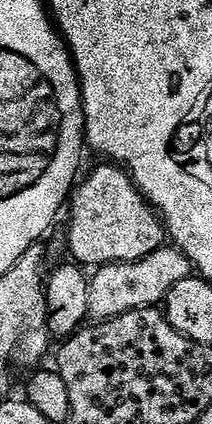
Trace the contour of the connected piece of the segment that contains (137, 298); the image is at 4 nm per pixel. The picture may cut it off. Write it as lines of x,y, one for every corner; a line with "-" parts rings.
171,244
160,246
157,252
149,252
149,256
136,262
110,262
90,275
91,303
87,313
95,322
104,322
125,312
158,307
173,287
181,284
181,280
192,277
192,274
191,261

